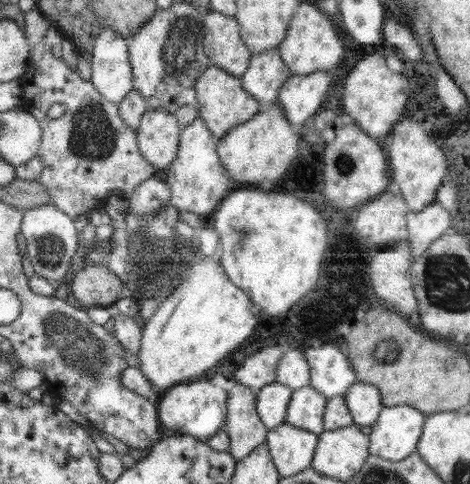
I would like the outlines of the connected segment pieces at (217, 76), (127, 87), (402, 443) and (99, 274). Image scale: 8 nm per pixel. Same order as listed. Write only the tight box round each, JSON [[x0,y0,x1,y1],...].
[[195,64,261,140],[91,27,134,102],[366,405,424,462],[72,263,127,307]]

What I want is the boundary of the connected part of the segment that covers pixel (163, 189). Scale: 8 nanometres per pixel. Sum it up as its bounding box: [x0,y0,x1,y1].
[130,175,172,215]

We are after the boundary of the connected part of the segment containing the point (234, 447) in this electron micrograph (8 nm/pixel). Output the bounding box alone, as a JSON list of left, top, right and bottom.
[223,382,268,462]

